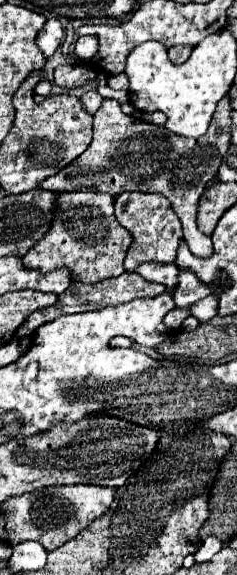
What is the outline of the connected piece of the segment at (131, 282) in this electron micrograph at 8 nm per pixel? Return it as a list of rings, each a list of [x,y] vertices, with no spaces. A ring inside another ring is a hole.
[[[123,272],[121,276],[115,276],[115,278],[107,278],[107,280],[101,280],[97,284],[81,284],[81,282],[73,282],[63,294],[59,294],[57,302],[53,306],[47,306],[47,308],[39,308],[35,310],[25,322],[23,326],[19,326],[17,330],[17,336],[29,336],[33,330],[37,330],[41,324],[47,324],[49,320],[55,320],[63,314],[75,314],[75,312],[89,312],[89,310],[101,310],[101,308],[107,308],[107,306],[117,306],[117,304],[125,304],[129,300],[135,300],[135,298],[145,298],[145,296],[157,296],[161,292],[165,292],[167,288],[163,284],[153,284],[153,282],[147,282],[145,278],[141,278],[137,272]]]

